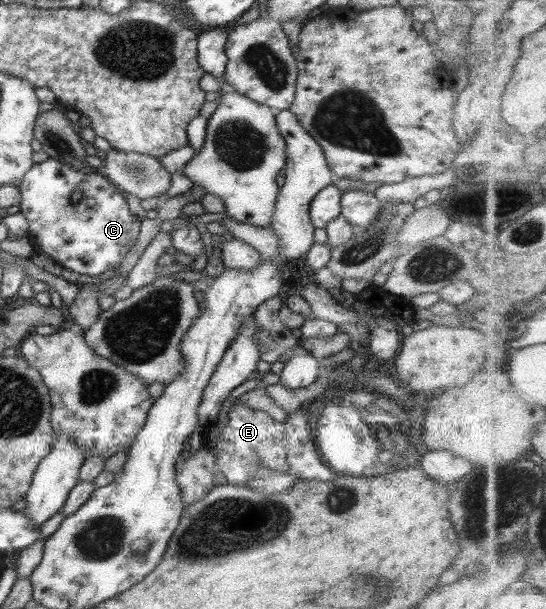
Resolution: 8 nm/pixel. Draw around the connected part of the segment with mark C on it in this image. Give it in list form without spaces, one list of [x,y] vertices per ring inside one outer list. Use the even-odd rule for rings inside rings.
[[[47,157],[45,161],[34,163],[17,185],[20,192],[20,205],[16,209],[28,223],[27,238],[33,251],[45,253],[55,263],[73,273],[95,277],[105,273],[107,269],[119,263],[125,253],[137,239],[140,222],[135,219],[125,202],[125,197],[103,174],[99,172],[81,173],[71,169],[57,159]],[[73,190],[81,190],[81,197],[77,201],[71,199]]]

